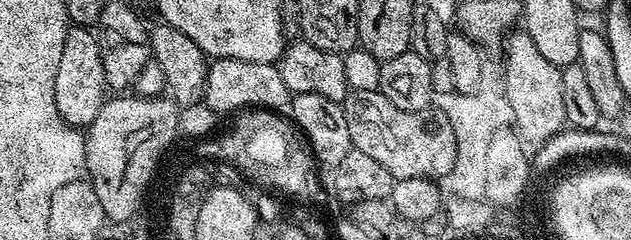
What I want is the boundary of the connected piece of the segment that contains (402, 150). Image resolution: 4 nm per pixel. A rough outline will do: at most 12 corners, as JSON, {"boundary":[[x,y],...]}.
{"boundary":[[380,90],[343,103],[353,149],[398,178],[441,180],[450,123],[403,112]]}

